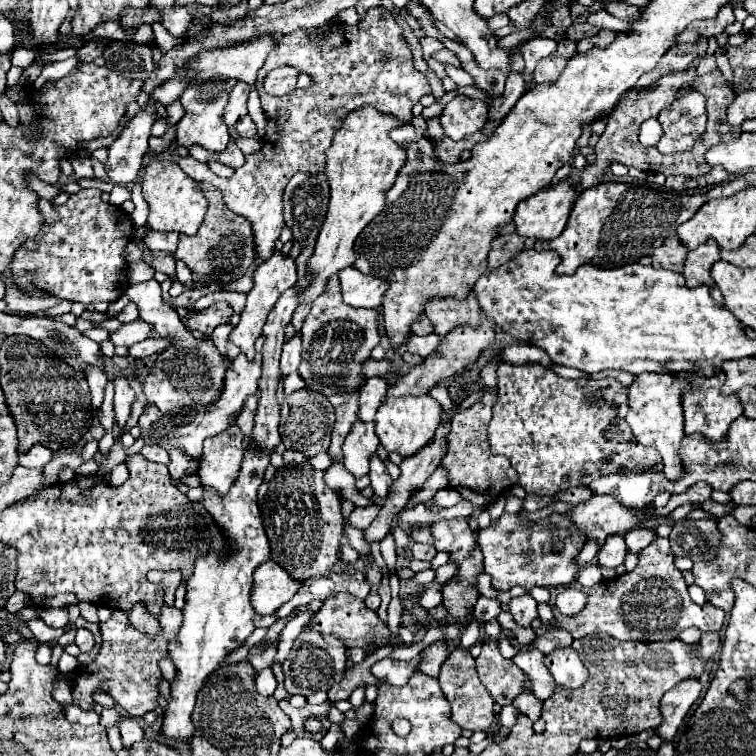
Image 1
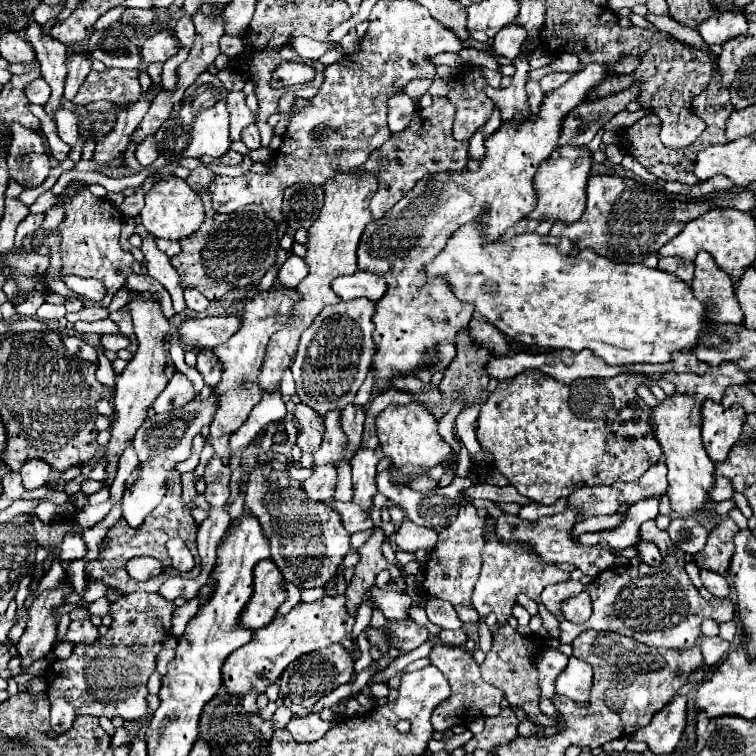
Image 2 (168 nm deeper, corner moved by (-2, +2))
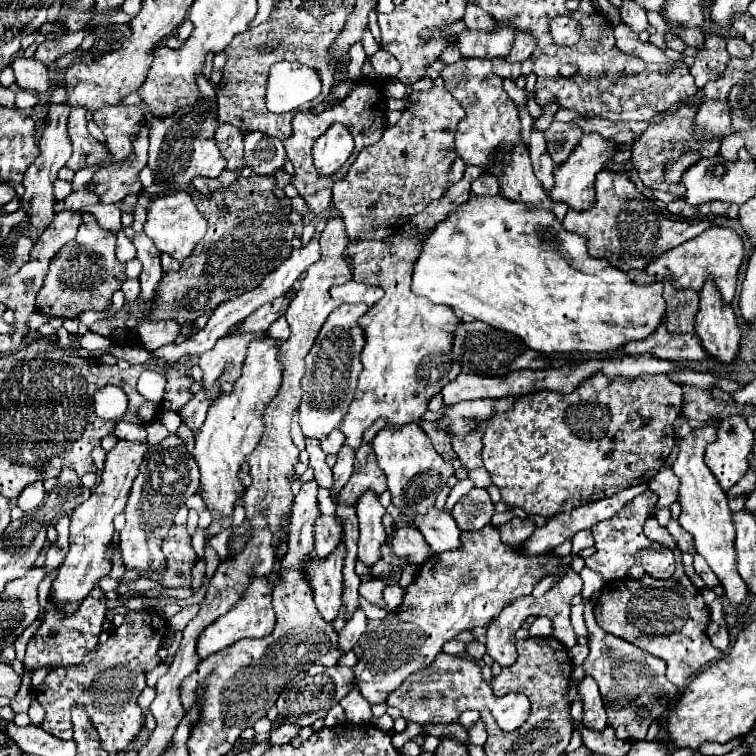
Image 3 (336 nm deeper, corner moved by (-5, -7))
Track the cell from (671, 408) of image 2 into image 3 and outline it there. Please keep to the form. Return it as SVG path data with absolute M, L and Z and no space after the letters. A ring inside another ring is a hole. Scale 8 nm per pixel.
M709 421L705 429L695 429L693 435L683 437L679 443L679 455L673 463L673 471L681 479L681 487L679 487L681 517L679 517L679 521L681 521L681 527L693 535L697 553L701 553L707 559L707 563L711 565L721 587L725 589L725 597L729 599L729 603L737 607L749 597L749 589L737 571L737 555L735 555L735 547L733 547L735 529L731 525L731 509L727 505L727 495L723 493L723 489L715 481L713 473L709 471L709 467L703 461L705 447L711 441L715 441L715 437L717 437L717 423Z

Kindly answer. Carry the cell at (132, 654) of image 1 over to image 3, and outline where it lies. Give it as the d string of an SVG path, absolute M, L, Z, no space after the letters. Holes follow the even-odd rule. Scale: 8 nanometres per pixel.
M133 611L103 645L97 645L91 653L87 653L81 665L67 665L51 671L35 693L35 699L45 709L43 729L59 739L72 740L71 705L83 703L103 739L103 749L107 753L125 751L143 729L143 711L137 705L137 697L145 687L145 673L161 663L157 649L161 647L165 633L167 623L159 613Z

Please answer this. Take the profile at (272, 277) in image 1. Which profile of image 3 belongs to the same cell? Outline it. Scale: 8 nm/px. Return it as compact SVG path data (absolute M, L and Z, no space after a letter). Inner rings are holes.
M271 337L265 341L253 341L249 345L243 373L235 381L235 393L221 395L211 403L207 419L195 437L193 461L201 471L197 493L203 497L203 503L213 519L229 517L233 513L235 501L245 493L245 487L239 481L237 473L247 455L259 443L259 433L263 433L263 409L267 409L281 385L283 367L277 361L277 353L279 347Z

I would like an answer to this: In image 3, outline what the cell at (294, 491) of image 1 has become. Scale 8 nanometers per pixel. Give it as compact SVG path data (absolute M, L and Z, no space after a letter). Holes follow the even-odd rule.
M339 545L325 561L309 561L305 571L307 581L313 587L315 603L325 621L335 621L341 609L341 591L343 591L343 557L345 547Z

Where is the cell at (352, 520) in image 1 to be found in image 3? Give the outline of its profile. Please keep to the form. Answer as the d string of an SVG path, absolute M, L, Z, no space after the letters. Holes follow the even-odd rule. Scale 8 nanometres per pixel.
M319 515L319 521L315 521L315 553L317 557L327 557L343 537L343 527L335 517Z

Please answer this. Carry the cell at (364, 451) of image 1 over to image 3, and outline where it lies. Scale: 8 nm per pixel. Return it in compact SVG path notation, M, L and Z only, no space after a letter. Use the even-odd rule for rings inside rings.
M365 493L357 503L359 517L359 561L367 567L373 567L381 559L381 545L387 541L387 533L381 525L385 507L379 503L375 493Z

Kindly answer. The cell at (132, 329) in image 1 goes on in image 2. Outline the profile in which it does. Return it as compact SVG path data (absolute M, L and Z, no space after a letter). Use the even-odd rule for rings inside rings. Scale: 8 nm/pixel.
M104 334L104 336L100 338L100 342L102 342L102 346L104 346L106 350L118 352L118 350L122 350L122 348L126 348L126 346L130 344L130 338L124 336L124 334Z

